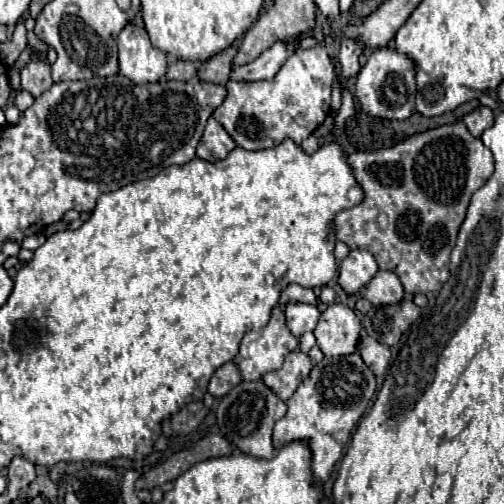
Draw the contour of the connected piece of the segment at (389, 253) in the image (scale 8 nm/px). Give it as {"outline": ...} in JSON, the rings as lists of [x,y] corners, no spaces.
{"outline":[[[456,120],[454,124],[412,134],[390,148],[350,154],[350,166],[354,168],[358,184],[364,188],[364,200],[336,216],[336,238],[352,250],[368,250],[380,270],[392,270],[400,278],[408,294],[426,294],[430,300],[436,298],[450,278],[450,252],[456,244],[460,224],[464,222],[468,202],[494,170],[490,150],[480,138],[468,134],[462,120]]]}

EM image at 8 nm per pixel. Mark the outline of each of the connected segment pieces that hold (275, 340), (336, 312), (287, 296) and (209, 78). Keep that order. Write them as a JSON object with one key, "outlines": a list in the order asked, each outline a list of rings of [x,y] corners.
{"outlines":[[[[280,306],[274,308],[270,322],[262,328],[258,340],[242,340],[240,354],[234,364],[240,368],[244,380],[260,380],[262,374],[278,370],[284,356],[298,348],[298,338],[286,328],[286,318]]],[[[330,304],[314,328],[316,344],[324,356],[346,356],[356,352],[362,324],[346,304]]],[[[288,284],[286,290],[280,296],[280,304],[292,304],[292,302],[304,302],[304,304],[316,304],[318,298],[314,290],[304,288],[300,284]]],[[[240,40],[234,42],[228,50],[212,56],[212,58],[206,60],[206,62],[202,62],[202,64],[198,66],[198,70],[196,70],[198,78],[200,78],[202,82],[210,82],[210,84],[224,84],[224,82],[230,78],[232,58],[234,58],[234,54],[236,54],[236,50],[238,50],[238,44],[240,44]]]]}

